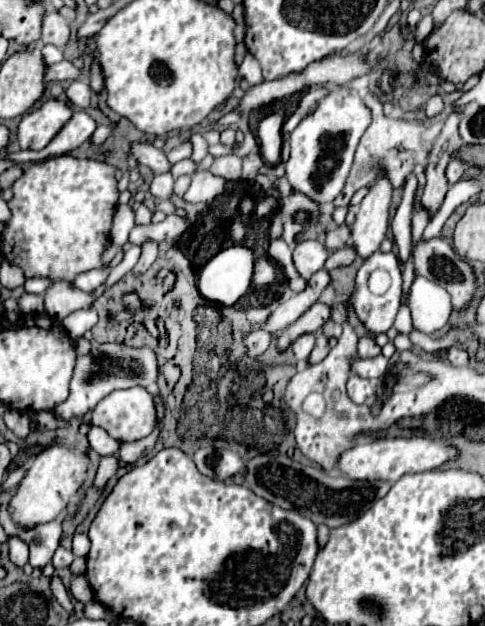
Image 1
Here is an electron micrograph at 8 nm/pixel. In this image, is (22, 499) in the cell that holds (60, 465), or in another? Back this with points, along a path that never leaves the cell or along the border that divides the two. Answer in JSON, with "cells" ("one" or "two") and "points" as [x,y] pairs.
{"cells":"one","points":[[44,481]]}

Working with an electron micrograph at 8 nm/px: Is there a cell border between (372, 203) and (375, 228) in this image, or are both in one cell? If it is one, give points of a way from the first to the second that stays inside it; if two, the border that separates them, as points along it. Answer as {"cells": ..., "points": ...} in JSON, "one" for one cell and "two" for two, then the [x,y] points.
{"cells":"one","points":[[375,215]]}

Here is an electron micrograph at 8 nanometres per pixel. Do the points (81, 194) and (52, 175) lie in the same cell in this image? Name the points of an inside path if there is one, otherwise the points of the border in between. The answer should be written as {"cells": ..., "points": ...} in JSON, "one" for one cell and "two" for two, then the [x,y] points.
{"cells":"one","points":[[76,197]]}

